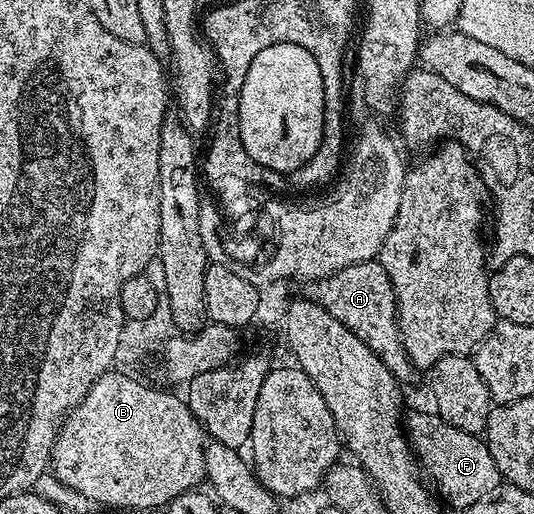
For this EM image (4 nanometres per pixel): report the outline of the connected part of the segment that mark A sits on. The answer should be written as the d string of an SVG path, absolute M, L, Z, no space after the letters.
M377 259L364 263L352 263L332 275L313 282L313 300L322 306L332 319L340 319L360 343L364 343L381 361L394 378L400 383L407 383L416 376L414 364L402 346L398 330L398 304L394 298L394 288L388 279L388 271Z

